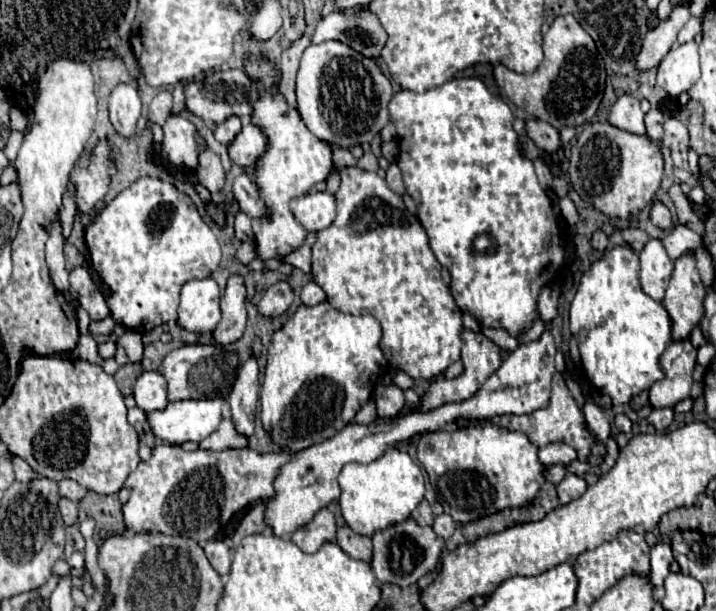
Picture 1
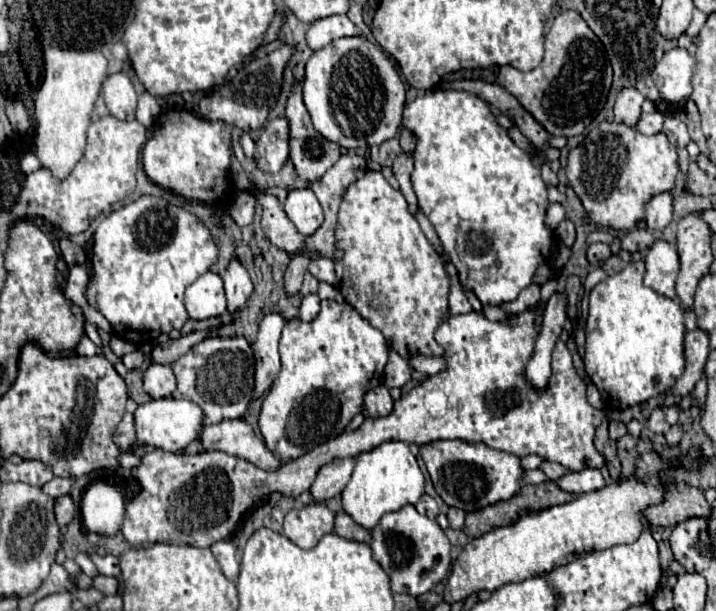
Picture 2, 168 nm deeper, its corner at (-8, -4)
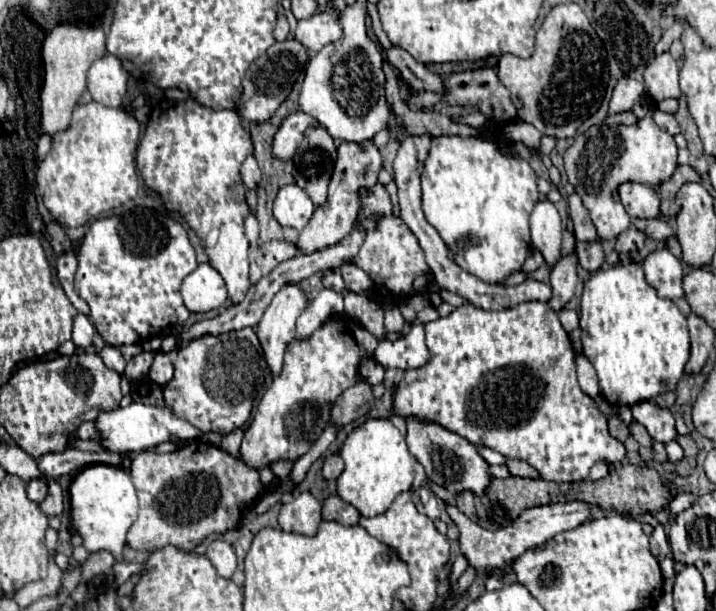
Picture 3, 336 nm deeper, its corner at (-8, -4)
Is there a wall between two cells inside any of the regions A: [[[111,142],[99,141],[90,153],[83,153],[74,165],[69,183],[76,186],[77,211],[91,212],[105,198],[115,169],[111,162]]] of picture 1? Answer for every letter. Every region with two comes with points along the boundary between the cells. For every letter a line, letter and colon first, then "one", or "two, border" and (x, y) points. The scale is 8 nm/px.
A: one

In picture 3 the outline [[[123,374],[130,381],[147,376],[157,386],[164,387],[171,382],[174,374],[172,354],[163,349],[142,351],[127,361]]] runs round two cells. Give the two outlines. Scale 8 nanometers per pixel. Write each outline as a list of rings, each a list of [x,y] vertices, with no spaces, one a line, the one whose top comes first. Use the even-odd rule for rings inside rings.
[[[150,350],[142,351],[140,354],[134,356],[134,358],[127,361],[127,365],[124,369],[123,374],[130,380],[136,381],[137,379],[143,378],[149,373],[150,367],[152,367],[153,358],[159,352],[164,352],[161,350]]]
[[[159,352],[153,358],[152,367],[150,367],[150,371],[146,376],[150,377],[157,386],[164,387],[171,382],[173,374],[172,354],[170,352]]]

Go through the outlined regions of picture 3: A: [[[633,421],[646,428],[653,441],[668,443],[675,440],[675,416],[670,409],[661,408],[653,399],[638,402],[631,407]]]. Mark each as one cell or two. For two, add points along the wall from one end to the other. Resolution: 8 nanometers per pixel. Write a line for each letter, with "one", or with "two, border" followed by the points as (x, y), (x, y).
A: one

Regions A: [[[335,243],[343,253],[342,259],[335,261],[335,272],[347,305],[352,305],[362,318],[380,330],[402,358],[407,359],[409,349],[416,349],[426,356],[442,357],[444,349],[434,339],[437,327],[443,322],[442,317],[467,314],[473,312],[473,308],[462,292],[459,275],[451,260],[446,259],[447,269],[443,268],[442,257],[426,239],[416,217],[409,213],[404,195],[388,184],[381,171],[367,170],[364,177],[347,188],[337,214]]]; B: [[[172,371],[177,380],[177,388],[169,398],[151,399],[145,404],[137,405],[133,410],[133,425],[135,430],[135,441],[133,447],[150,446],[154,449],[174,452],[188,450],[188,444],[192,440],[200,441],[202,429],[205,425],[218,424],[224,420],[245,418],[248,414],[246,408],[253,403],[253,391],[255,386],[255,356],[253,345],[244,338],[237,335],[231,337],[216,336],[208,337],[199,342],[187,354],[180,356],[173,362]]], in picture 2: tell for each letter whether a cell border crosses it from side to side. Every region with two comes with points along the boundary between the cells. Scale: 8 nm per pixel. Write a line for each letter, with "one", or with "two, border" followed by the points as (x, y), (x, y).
A: two, border (446, 269), (450, 282), (447, 297), (448, 314)
B: two, border (171, 397), (184, 398), (195, 403), (202, 412), (202, 421), (205, 424)

